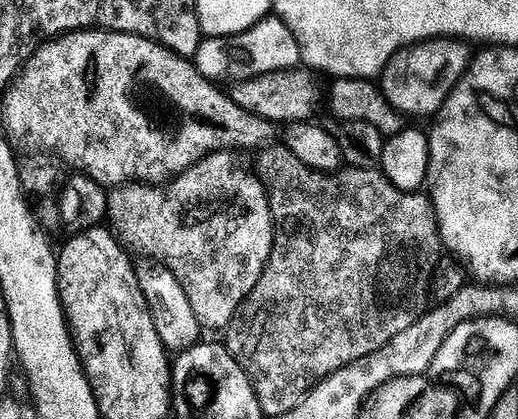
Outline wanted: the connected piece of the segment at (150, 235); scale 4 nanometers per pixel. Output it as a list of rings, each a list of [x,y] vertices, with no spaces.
[[[217,151],[163,185],[135,181],[129,182],[129,187],[121,185],[111,192],[108,201],[108,219],[116,219],[119,238],[129,244],[137,243],[156,258],[153,260],[167,266],[186,289],[190,305],[204,329],[230,326],[240,306],[253,298],[274,259],[276,215],[268,191],[252,172],[248,158],[247,154],[236,151]]]

